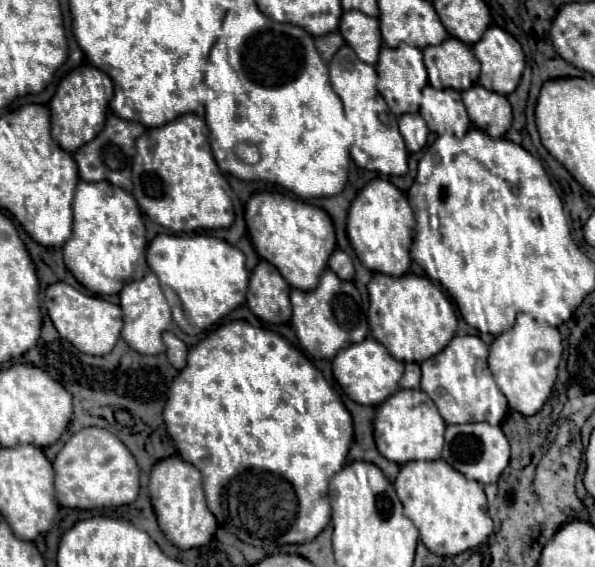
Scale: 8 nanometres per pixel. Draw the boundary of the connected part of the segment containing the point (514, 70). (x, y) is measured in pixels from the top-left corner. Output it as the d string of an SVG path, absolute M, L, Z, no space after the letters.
M490 27L472 49L482 65L478 83L488 91L510 95L518 87L524 71L524 53L518 41L504 29Z

